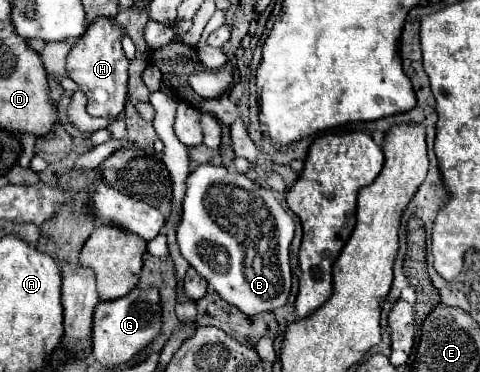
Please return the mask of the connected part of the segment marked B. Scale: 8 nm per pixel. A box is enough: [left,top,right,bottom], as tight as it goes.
[177,165,295,315]

